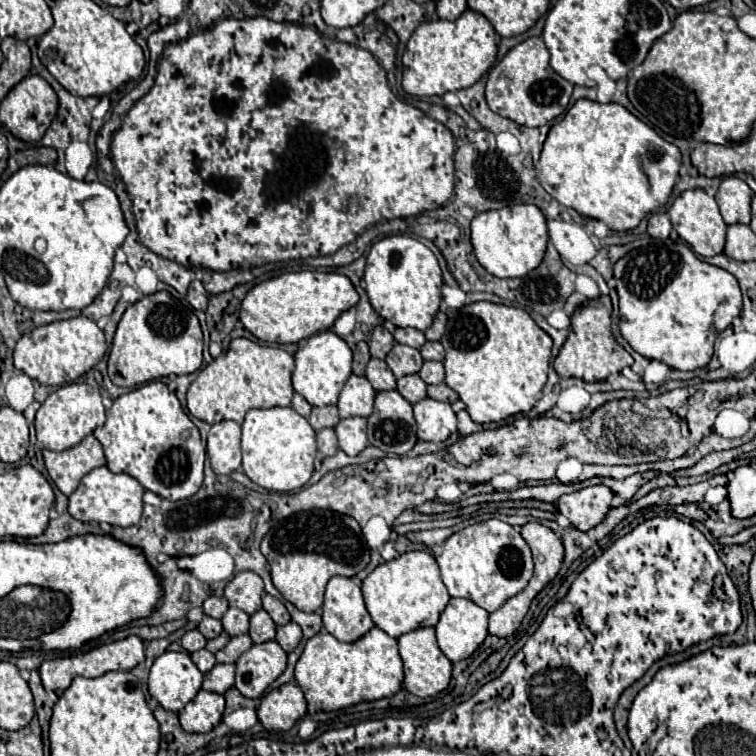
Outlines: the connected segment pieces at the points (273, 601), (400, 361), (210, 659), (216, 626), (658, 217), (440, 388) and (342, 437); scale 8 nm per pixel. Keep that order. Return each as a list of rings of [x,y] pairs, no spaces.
[[[264,594],[264,598],[262,598],[262,608],[270,614],[270,618],[272,618],[278,626],[290,622],[290,614],[288,614],[286,606],[284,606],[278,598],[274,598],[274,596],[270,596],[270,594]]]
[[[394,344],[394,348],[386,356],[386,364],[394,372],[396,378],[416,374],[422,368],[422,356],[416,348],[404,346],[404,344]]]
[[[202,648],[202,650],[194,652],[194,654],[190,654],[190,658],[192,658],[192,662],[198,666],[198,670],[200,670],[200,672],[208,672],[208,670],[212,670],[212,666],[216,664],[214,654],[212,654],[212,652],[208,652],[206,648]]]
[[[204,616],[202,622],[198,624],[198,630],[204,634],[204,638],[216,638],[222,634],[222,622],[216,620],[216,618],[210,618],[210,616]]]
[[[656,212],[648,218],[648,234],[652,238],[660,238],[660,240],[666,240],[668,234],[672,230],[672,224],[670,224],[670,218],[666,212]]]
[[[446,384],[428,386],[428,396],[434,400],[440,400],[440,402],[448,402],[448,404],[454,404],[458,400],[458,394],[452,388],[448,388]]]
[[[364,418],[340,420],[334,430],[336,430],[336,436],[338,436],[340,450],[344,450],[348,456],[356,456],[368,446],[366,420]]]

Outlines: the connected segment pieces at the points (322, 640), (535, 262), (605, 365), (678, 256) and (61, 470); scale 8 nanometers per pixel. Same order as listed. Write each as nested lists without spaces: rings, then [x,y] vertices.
[[[372,628],[356,642],[340,642],[326,630],[320,630],[306,642],[306,648],[294,670],[296,684],[302,688],[308,702],[308,712],[332,712],[358,702],[390,698],[402,688],[404,672],[398,654],[398,642],[380,628]]]
[[[518,204],[502,210],[488,210],[472,220],[472,246],[482,268],[496,278],[520,278],[538,268],[546,244],[548,230],[542,210],[534,204]]]
[[[600,296],[594,300],[586,300],[572,314],[572,334],[568,334],[560,354],[554,360],[554,370],[562,378],[580,378],[584,382],[602,382],[610,374],[618,374],[622,368],[632,366],[632,356],[614,340],[610,328],[610,312],[612,302],[608,296]]]
[[[652,242],[628,252],[616,262],[614,278],[620,296],[622,338],[644,358],[660,360],[682,372],[708,366],[716,336],[742,310],[736,278],[700,260],[682,242]]]
[[[92,434],[86,436],[74,448],[68,448],[62,452],[44,450],[42,454],[44,454],[44,462],[50,478],[66,496],[70,496],[76,490],[84,474],[106,464],[102,444]]]

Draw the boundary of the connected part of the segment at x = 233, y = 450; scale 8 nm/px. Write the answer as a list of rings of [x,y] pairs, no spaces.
[[[230,420],[212,424],[206,454],[212,470],[222,476],[238,470],[242,462],[241,426]]]

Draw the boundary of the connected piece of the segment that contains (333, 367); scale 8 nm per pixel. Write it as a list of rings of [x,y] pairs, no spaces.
[[[324,330],[324,332],[310,336],[304,342],[304,346],[298,348],[294,358],[296,358],[296,368],[292,374],[294,390],[300,396],[304,396],[312,406],[336,404],[342,386],[346,384],[348,376],[352,374],[352,350],[348,348],[348,344],[334,332]]]

